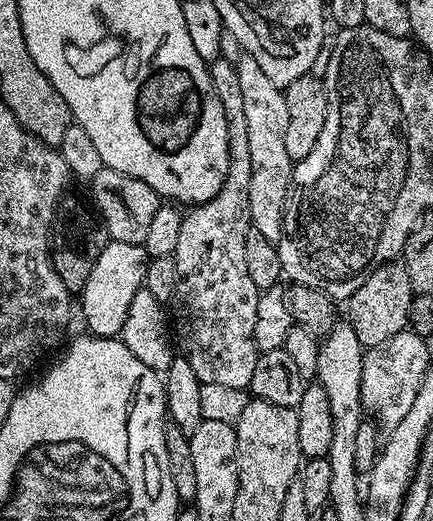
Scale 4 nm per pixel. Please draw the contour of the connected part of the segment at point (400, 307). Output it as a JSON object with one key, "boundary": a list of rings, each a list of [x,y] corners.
{"boundary":[[[402,261],[383,263],[364,284],[346,301],[348,307],[347,322],[351,323],[354,333],[358,333],[358,341],[366,349],[371,349],[390,341],[400,331],[408,327],[410,301],[414,292],[410,285],[410,273],[406,273],[406,265]]]}

